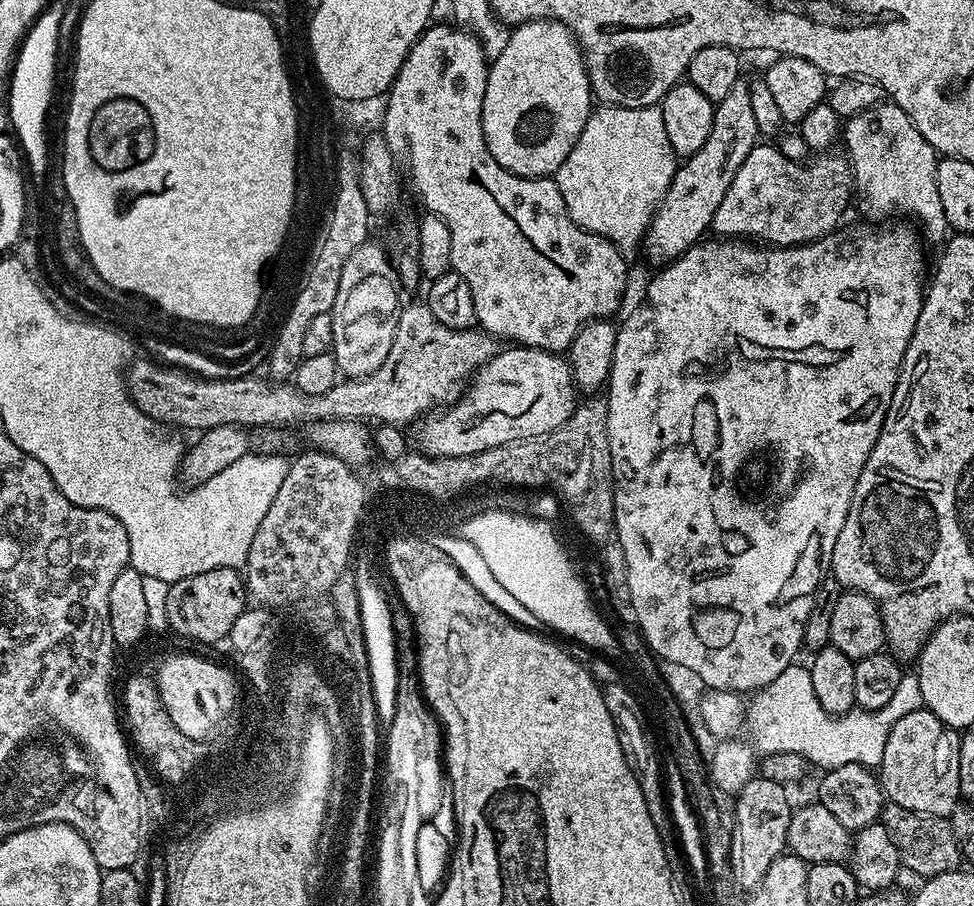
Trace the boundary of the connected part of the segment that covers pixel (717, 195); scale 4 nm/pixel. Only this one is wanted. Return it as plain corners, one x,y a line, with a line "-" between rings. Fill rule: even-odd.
741,78
736,85
730,89
730,94
726,98
715,101
714,122
710,126
710,138
694,155
687,157
677,167
674,178
666,190
666,194
660,199
660,204
656,208
655,214
652,215
652,221
648,223
648,229
644,235
642,253
655,266
663,266
677,260
680,255
688,248
693,248
696,244
701,243
702,237
711,229
712,219
722,203
722,198
726,198
726,190
730,190
730,182
734,182
734,174
738,174
742,162
746,162
746,154
754,150
758,141
761,139
758,130
758,122
754,122
754,109
750,107
750,90
748,89
749,81

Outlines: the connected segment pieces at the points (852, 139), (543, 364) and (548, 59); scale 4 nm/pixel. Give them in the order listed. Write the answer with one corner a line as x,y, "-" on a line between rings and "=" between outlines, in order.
881,102
862,110
857,116
847,117
842,124
842,144
843,140
848,147
846,155
852,166
854,192
866,215
884,216
891,208
901,208
924,227
922,236
925,241
945,239
944,232
949,231
949,226
942,210
942,198
938,198
938,182
934,182
938,153
930,146
930,142
926,142
926,138
922,138
914,122
910,122
908,115
897,104
=
504,346
476,371
460,399
420,417
420,429
416,432
416,440
420,444
417,445
419,451
426,456
458,458
482,454
482,450
490,450
494,446
506,446
519,440
538,438
542,434
558,430
558,426
570,419
578,407
576,396
578,397
578,389
572,380
572,365
563,355
541,348
=
551,18
528,20
511,29
506,50
491,61
486,82
486,94
482,98
482,130
494,162
515,176
552,178
566,162
566,154
574,150
578,134
586,126
594,110
594,97
584,54
575,36
566,25

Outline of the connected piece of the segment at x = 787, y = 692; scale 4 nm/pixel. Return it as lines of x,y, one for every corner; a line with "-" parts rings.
793,662
770,682
761,688
747,701
746,708
752,711
752,732
756,736
768,736
776,748
792,748
790,754
798,754
809,765
820,767
820,770
862,764
865,768
875,769
882,762
890,730
898,718
924,707
922,690
914,674
901,675
894,690
894,698
877,712
865,712
863,708
853,707
851,712
833,715
822,710
818,696
814,694
814,682
810,682
807,667
800,662

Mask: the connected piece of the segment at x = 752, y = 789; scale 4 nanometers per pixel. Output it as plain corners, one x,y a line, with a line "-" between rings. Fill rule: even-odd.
755,778
746,782
745,788
735,797
733,863
741,883
759,885
762,878
766,878
766,870
770,870
770,862
774,862
774,858
778,858
787,849
790,818
794,811
793,805
788,805
788,792
789,789
783,784

